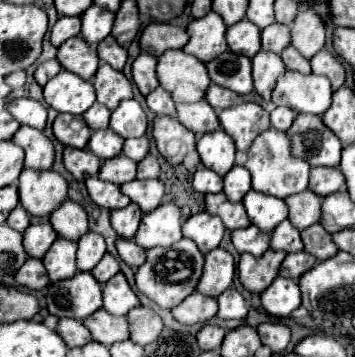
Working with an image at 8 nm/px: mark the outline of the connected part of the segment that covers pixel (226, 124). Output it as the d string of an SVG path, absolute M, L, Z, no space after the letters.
M240 103L220 111L220 127L234 139L240 151L246 151L256 135L270 127L268 113L256 103Z

